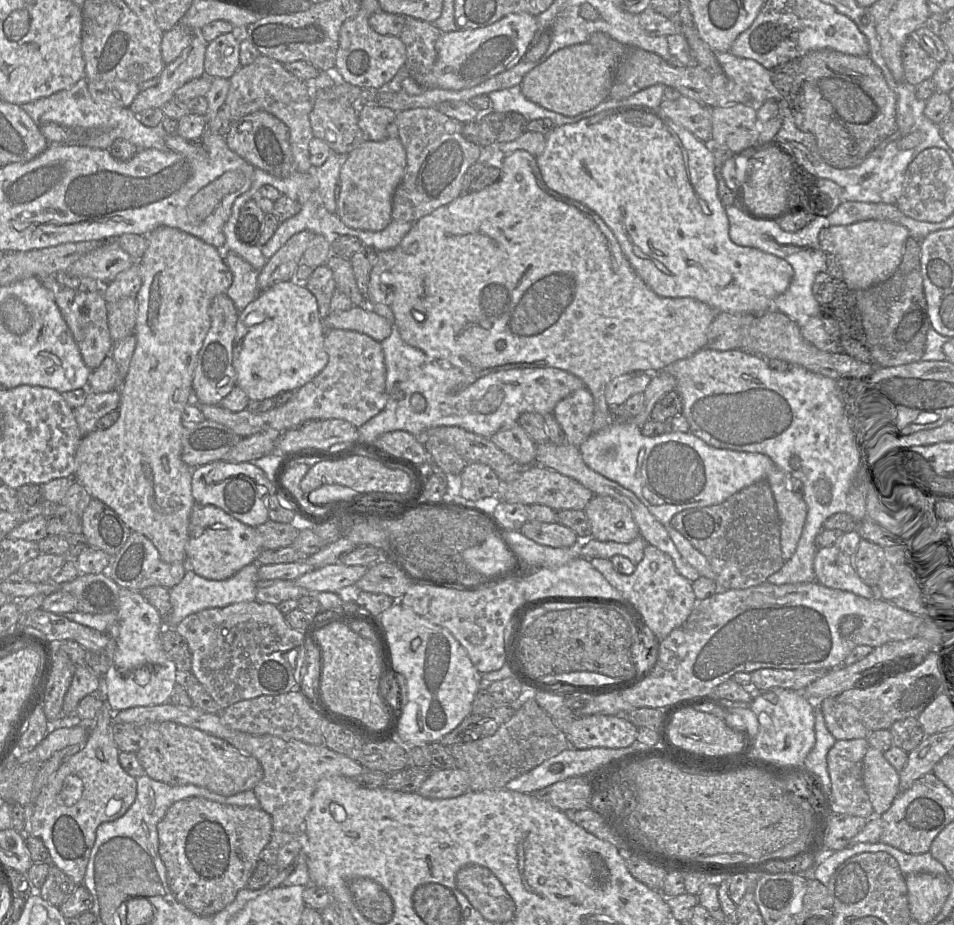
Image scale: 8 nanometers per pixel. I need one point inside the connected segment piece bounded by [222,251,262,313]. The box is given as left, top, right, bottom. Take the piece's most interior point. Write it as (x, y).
(244, 289)

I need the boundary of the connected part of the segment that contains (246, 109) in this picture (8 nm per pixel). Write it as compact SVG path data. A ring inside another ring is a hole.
M260 55L253 63L241 66L229 79L230 87L222 108L231 121L257 112L268 112L280 119L289 130L289 142L295 168L300 173L314 173L310 162L309 142L314 138L310 113L313 109L313 94L306 83L288 72L282 63Z

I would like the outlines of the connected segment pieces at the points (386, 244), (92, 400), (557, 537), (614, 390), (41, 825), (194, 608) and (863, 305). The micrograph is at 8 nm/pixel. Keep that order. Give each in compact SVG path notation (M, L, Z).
M392 220L383 230L378 232L350 228L353 234L364 244L377 252L396 248L414 223Z
M119 389L99 394L88 391L84 403L73 409L81 435L84 437L95 431L98 420L114 410L118 411L119 403Z
M527 521L519 531L536 543L553 548L572 547L576 542L578 545L581 544L573 530L557 521L552 523Z
M643 371L630 372L614 378L607 384L605 389L606 403L609 406L624 404L630 396L636 393L643 393L651 379L652 373Z
M107 700L100 707L89 737L81 751L64 761L33 802L30 835L40 838L49 851L51 864L82 885L89 856L100 824L123 816L135 801L137 780L127 774L119 763L119 753L112 733L114 710Z
M251 563L226 580L207 580L187 568L183 579L169 589L172 610L165 621L164 628L175 629L187 616L205 609L223 608L235 603L255 601L256 584L259 580L258 568L259 565Z
M909 236L905 242L902 261L886 281L866 289L851 289L843 280L835 279L835 297L830 303L832 317L838 322L842 337L860 341L871 352L875 361L885 367L902 366L922 360L927 332L931 325L921 273L921 243Z

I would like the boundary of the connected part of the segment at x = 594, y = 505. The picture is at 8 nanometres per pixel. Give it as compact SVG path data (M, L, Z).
M594 495L583 511L592 538L598 541L629 543L639 536L630 509L610 496Z

